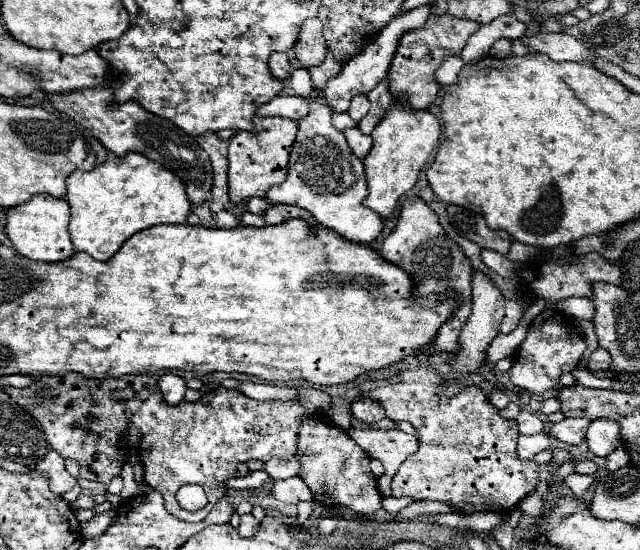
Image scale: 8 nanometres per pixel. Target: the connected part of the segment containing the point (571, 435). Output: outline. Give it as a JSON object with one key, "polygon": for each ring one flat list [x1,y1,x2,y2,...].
{"polygon":[[567,417,567,419,559,421,559,423,555,423,549,433,553,437,565,441,565,443,577,445,577,443,581,443,585,439,585,431,587,431,589,423,591,423,591,419,571,419,571,417]]}

